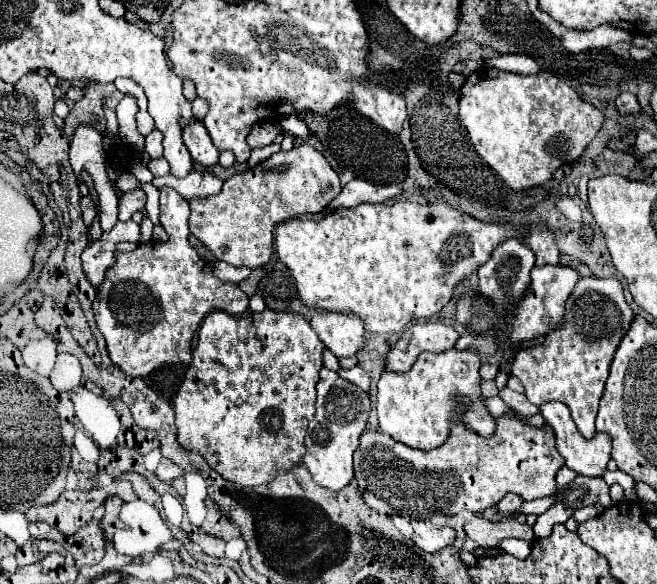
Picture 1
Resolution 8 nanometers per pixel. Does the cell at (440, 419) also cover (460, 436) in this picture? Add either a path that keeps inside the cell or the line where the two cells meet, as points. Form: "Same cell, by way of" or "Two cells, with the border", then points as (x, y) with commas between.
Two cells, with the border (412, 447), (420, 450), (433, 450), (440, 447), (449, 438), (452, 424), (456, 422), (461, 422), (477, 435), (490, 437), (496, 431), (496, 419)

